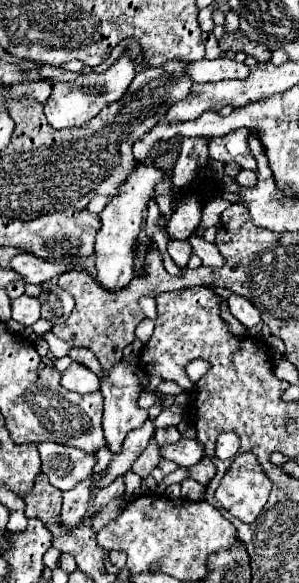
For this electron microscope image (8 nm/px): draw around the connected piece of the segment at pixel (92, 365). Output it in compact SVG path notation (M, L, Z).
M71 347L69 353L67 353L73 361L79 361L81 365L85 365L89 371L99 375L103 373L103 369L98 361L98 359L89 351L89 349L81 349L81 347Z

